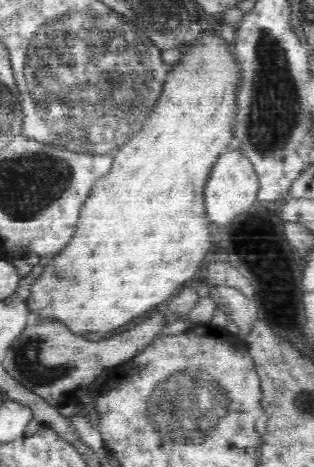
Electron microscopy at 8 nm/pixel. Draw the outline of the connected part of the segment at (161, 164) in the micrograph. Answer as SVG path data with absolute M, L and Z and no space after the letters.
M204 35L200 41L196 43L184 53L184 57L178 59L178 63L172 66L168 71L166 81L162 87L162 93L156 101L156 105L152 107L152 113L147 116L145 122L138 134L130 138L130 141L124 142L114 151L114 163L110 169L110 173L106 173L104 177L97 179L93 185L92 191L86 200L86 205L82 205L82 217L78 217L78 233L74 233L74 237L70 239L70 243L62 248L58 254L55 254L54 261L48 262L44 267L41 275L27 289L28 295L26 301L29 303L29 311L32 320L37 315L42 320L61 321L68 327L68 330L74 331L74 334L86 334L87 332L107 333L132 321L134 317L141 313L148 313L152 307L164 303L169 300L181 288L187 284L193 284L196 271L202 265L208 249L210 249L211 236L209 232L209 219L205 212L205 183L209 179L210 172L217 163L222 153L227 151L229 141L233 140L234 123L237 119L236 113L236 89L238 89L238 81L240 77L236 77L240 73L237 61L230 55L230 49L226 47L226 43L216 37L216 35Z

